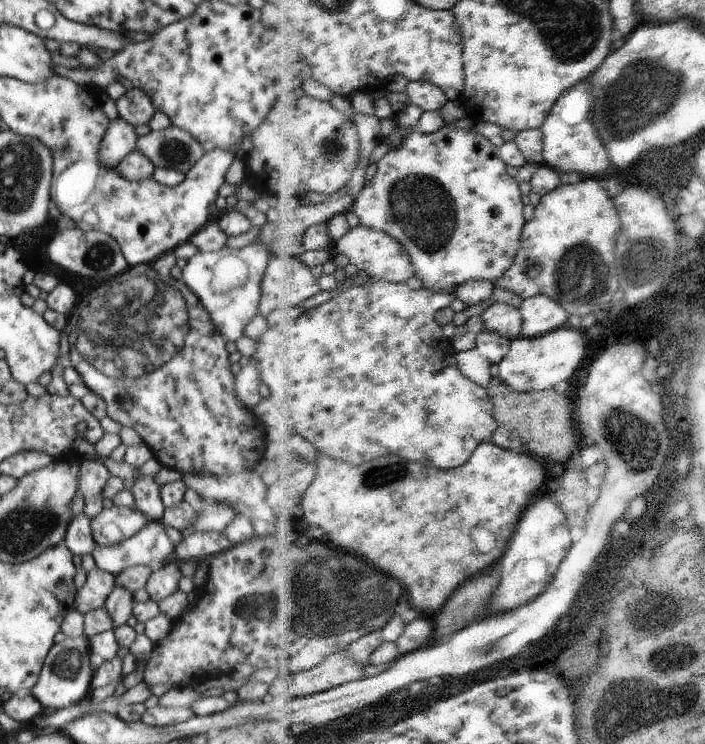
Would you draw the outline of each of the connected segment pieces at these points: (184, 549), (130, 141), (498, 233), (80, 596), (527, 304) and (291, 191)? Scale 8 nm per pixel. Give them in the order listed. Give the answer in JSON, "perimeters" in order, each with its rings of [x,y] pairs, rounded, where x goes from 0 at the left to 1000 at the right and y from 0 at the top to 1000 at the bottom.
{"perimeters":[[[[305,714],[272,715],[248,733],[248,753],[287,755],[295,747],[305,747],[330,735],[329,728]]],[[[167,157],[156,163],[142,194],[142,218],[153,226],[166,226],[191,202],[196,185],[191,171],[176,159]]],[[[631,168],[623,176],[613,180],[601,177],[587,177],[582,180],[576,194],[565,202],[555,202],[546,211],[543,211],[535,220],[536,230],[525,247],[521,247],[509,259],[504,274],[499,277],[499,284],[505,288],[513,302],[523,304],[550,312],[559,317],[573,332],[582,339],[587,358],[590,358],[590,372],[601,382],[600,387],[609,390],[618,390],[618,392],[635,392],[635,395],[645,395],[655,382],[661,382],[667,376],[698,376],[706,380],[712,371],[729,358],[732,344],[738,340],[739,327],[742,323],[742,312],[746,305],[746,296],[743,294],[743,269],[740,269],[739,246],[735,239],[729,239],[721,234],[721,220],[712,212],[709,199],[698,194],[698,188],[692,188],[689,183],[672,177],[672,175],[658,175],[658,172],[638,172]]],[[[138,762],[122,772],[122,784],[109,793],[106,821],[119,827],[128,820],[146,817],[153,798],[163,788],[163,774]]],[[[762,397],[743,405],[739,417],[746,430],[739,449],[742,454],[766,454],[803,440],[811,423],[803,411],[776,397]]],[[[434,128],[431,132],[396,136],[350,190],[345,214],[353,235],[353,251],[373,259],[380,272],[424,272],[448,259],[474,262],[499,245],[513,212],[513,188],[508,169],[494,153],[474,145],[468,136]]]]}

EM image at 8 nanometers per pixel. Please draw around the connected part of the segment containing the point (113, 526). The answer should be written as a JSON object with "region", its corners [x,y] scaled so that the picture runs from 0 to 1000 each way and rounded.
{"region":[[[143,679],[143,688],[129,699],[130,722],[135,731],[142,734],[183,728],[211,702],[213,696],[193,680],[180,683]]]}

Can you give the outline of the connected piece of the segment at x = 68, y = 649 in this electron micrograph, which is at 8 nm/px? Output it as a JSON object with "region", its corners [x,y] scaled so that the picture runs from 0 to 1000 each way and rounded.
{"region":[[[121,853],[112,858],[94,856],[85,866],[77,866],[60,892],[55,917],[45,925],[47,934],[71,957],[95,952],[123,940],[129,931],[132,899],[128,888],[128,860]]]}

